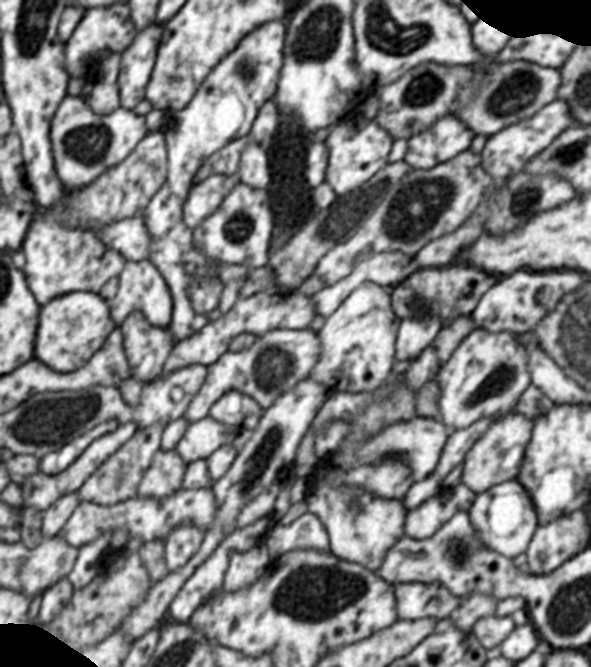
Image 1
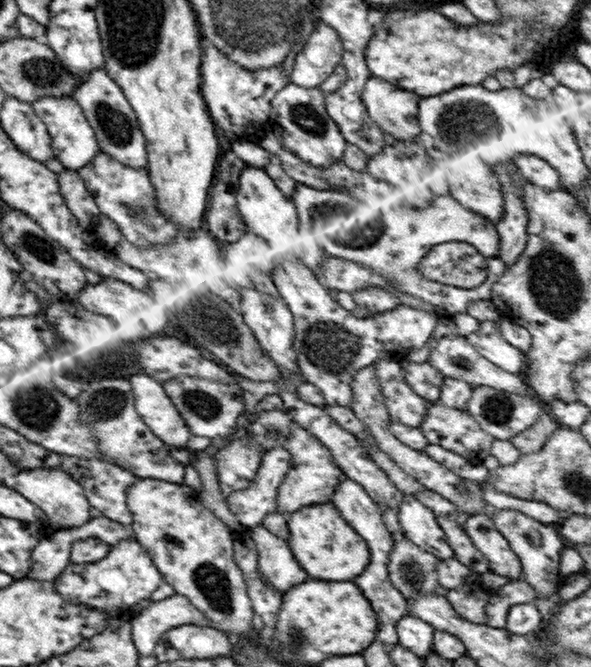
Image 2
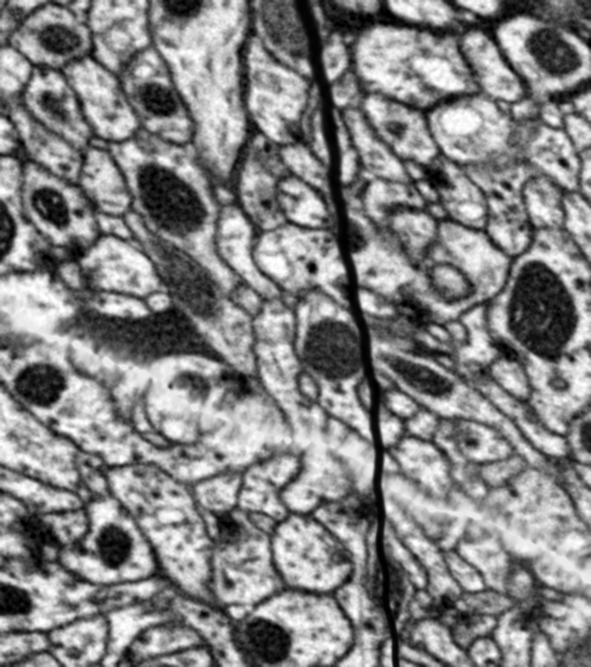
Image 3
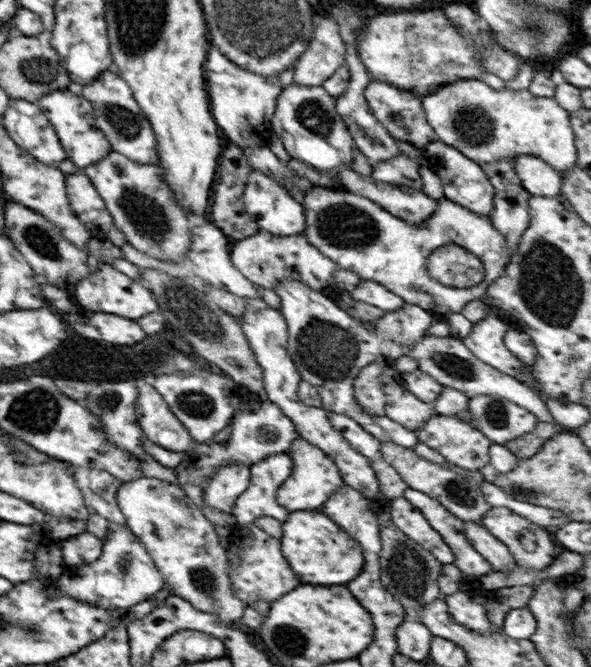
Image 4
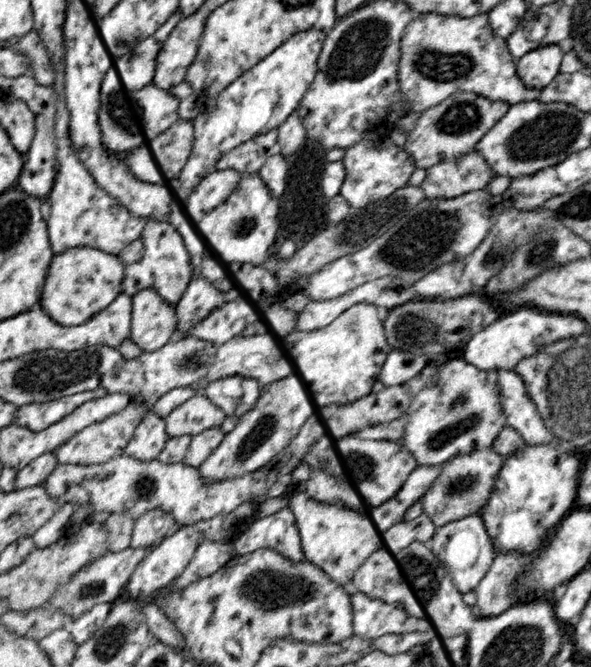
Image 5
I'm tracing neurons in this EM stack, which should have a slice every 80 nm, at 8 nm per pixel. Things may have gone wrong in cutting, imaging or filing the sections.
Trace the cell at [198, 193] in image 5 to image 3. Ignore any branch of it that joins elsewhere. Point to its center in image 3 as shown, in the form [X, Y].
[163, 408]

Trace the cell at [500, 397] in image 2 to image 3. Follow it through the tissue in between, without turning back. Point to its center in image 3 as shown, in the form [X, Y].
[482, 445]

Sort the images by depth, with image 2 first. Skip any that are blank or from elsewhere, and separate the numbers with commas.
2, 4, 3, 1, 5

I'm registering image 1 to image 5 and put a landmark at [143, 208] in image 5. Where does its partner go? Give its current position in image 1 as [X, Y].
[115, 244]

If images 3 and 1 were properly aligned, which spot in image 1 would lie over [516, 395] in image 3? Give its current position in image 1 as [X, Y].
[233, 569]

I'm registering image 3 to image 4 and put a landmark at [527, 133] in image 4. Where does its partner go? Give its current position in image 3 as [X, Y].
[533, 158]

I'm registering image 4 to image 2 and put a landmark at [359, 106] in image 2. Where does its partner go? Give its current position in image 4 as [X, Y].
[364, 104]

